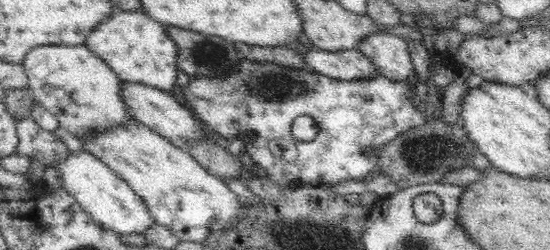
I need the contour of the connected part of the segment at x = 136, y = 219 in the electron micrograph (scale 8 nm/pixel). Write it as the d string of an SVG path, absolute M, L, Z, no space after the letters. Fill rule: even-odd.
M83 149L77 152L71 151L66 157L55 163L54 167L60 172L61 186L67 191L67 194L76 198L81 208L95 222L103 225L103 228L121 234L133 232L141 234L155 224L143 199L137 196L133 189L111 168L91 153Z

